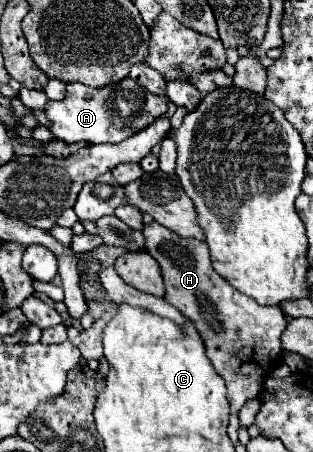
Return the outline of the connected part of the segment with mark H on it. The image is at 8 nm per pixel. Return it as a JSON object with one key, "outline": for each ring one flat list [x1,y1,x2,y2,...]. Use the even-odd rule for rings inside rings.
{"outline":[[153,222,143,228,145,250,159,262,163,280,165,280,165,300,173,304,179,312,191,318,205,342,207,356,213,362,215,370,227,382,227,400,231,414,239,414,245,402,259,398,263,380,281,358,281,334,287,328,287,318,279,306,259,306,255,300,227,284,219,276,209,260,209,248,205,242,195,238,181,238,169,228],[189,256,189,258,183,258],[207,300,217,310,217,320,221,330,213,330,203,316,203,302],[285,324,285,326,283,326]]}

